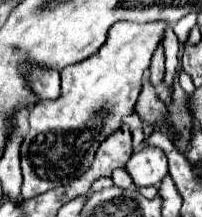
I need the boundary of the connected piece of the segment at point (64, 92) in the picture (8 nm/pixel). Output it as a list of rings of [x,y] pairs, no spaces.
[[[117,21],[109,33],[103,47],[87,57],[81,63],[65,67],[61,71],[61,95],[55,101],[39,101],[31,109],[29,117],[29,133],[21,143],[21,169],[23,169],[23,189],[21,199],[31,199],[41,195],[57,185],[65,185],[79,177],[83,171],[89,169],[99,145],[105,141],[107,135],[115,133],[123,123],[123,117],[133,113],[137,97],[141,93],[143,75],[151,65],[151,57],[155,49],[161,45],[169,23],[153,21],[153,23],[131,23],[131,21]]]

